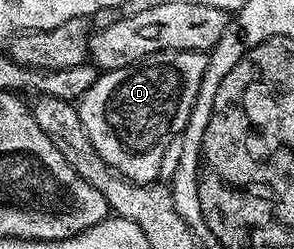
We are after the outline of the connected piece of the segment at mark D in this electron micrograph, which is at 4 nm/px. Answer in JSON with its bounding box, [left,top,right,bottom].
[76,51,210,183]

